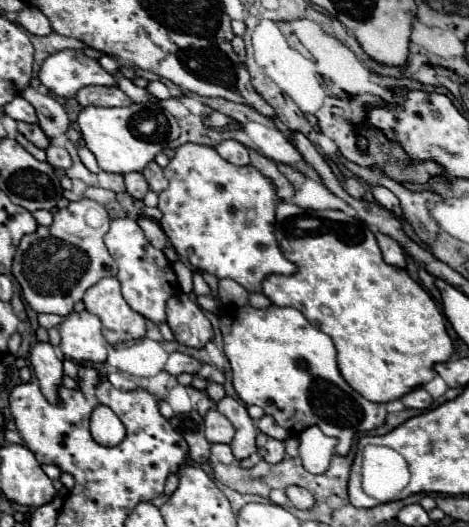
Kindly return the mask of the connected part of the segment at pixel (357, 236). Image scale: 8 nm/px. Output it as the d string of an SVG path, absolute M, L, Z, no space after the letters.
M281 201L275 207L275 239L285 259L297 265L297 273L289 277L269 275L261 283L261 293L277 307L299 309L315 329L333 339L339 373L359 395L375 403L395 401L427 385L435 377L433 365L451 357L453 345L445 329L443 313L405 269L391 267L383 261L377 239L367 223L343 211L305 211L293 203Z

